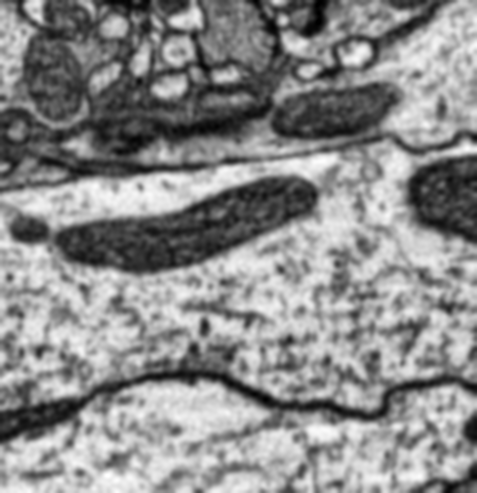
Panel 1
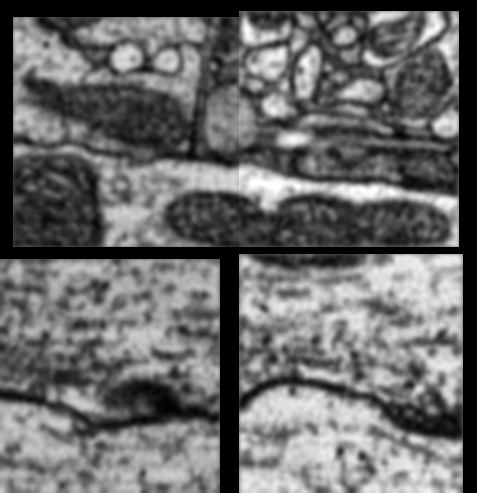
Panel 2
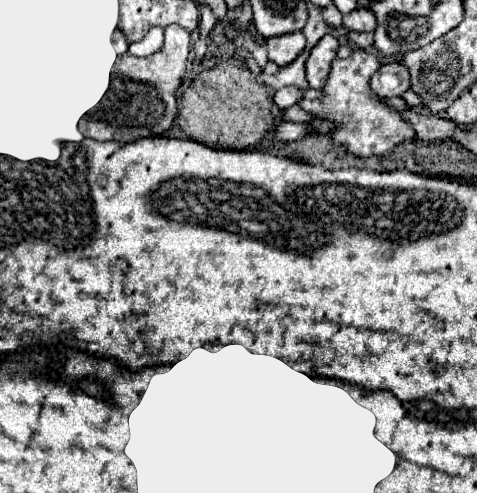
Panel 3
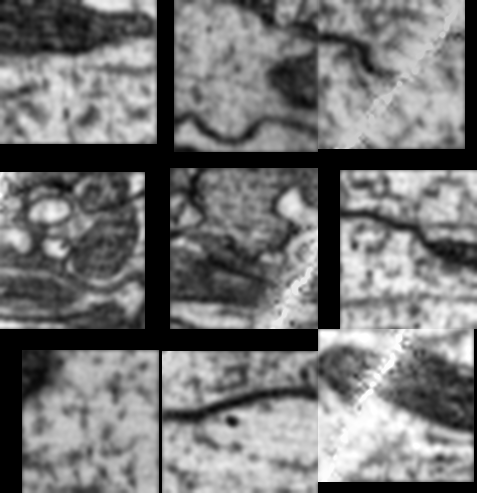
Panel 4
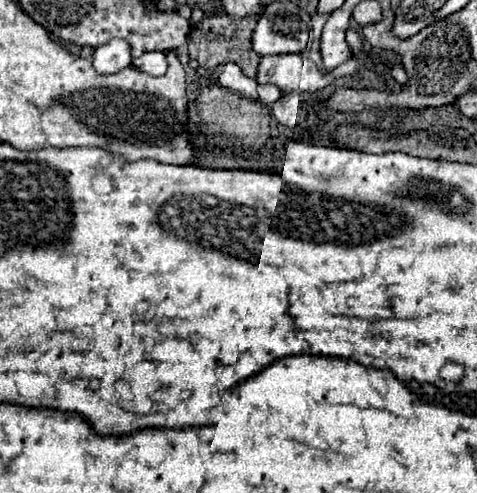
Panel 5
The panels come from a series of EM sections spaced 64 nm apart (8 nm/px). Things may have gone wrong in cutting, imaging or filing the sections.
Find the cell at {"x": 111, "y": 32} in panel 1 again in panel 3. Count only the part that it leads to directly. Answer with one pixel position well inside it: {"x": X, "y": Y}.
{"x": 359, "y": 20}

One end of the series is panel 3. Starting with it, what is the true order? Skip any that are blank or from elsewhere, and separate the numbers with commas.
3, 2, 5, 1, 4

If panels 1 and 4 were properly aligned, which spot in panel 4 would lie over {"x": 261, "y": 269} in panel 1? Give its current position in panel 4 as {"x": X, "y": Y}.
{"x": 379, "y": 436}

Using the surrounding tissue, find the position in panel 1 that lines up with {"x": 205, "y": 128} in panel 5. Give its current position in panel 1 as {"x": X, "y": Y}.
{"x": 261, "y": 121}

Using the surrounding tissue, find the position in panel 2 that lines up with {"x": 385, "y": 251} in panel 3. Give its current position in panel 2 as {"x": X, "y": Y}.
{"x": 370, "y": 258}

